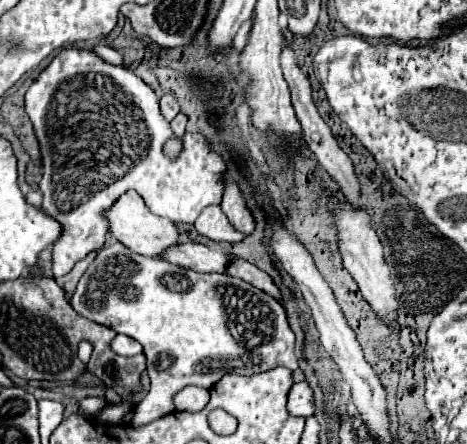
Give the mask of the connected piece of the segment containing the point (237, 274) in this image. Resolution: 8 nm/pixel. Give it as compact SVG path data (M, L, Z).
M234 256L234 264L228 268L228 274L234 276L234 278L240 278L240 280L246 280L248 284L264 290L268 296L274 296L274 300L282 302L282 294L280 294L280 288L272 282L272 278L260 270L258 266L246 262L246 260L240 260Z

